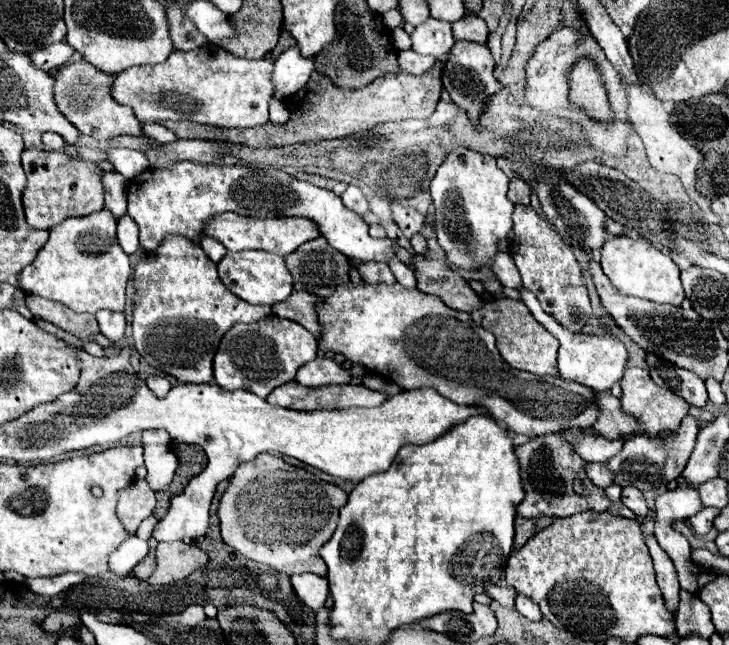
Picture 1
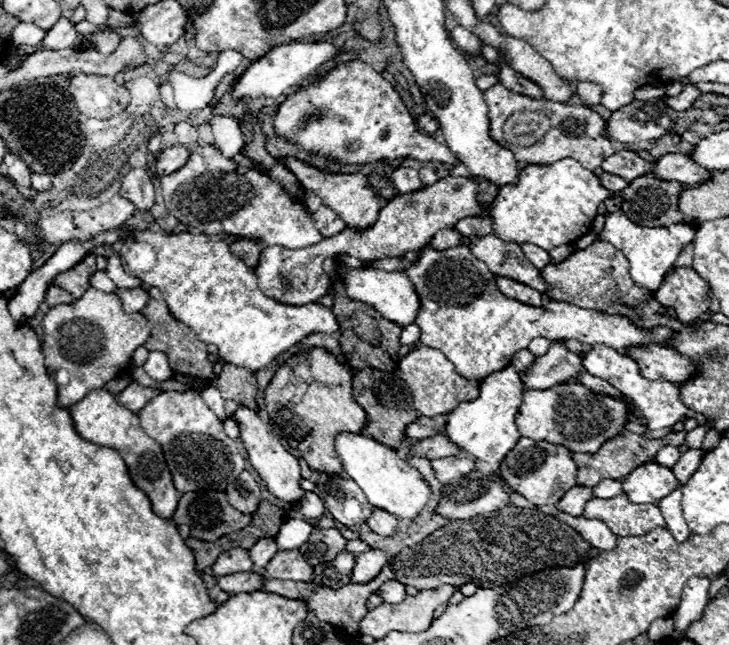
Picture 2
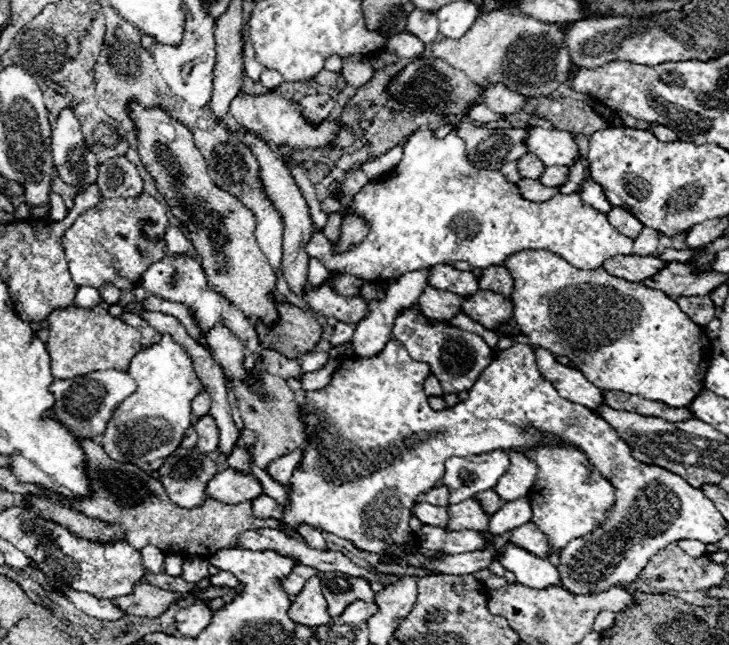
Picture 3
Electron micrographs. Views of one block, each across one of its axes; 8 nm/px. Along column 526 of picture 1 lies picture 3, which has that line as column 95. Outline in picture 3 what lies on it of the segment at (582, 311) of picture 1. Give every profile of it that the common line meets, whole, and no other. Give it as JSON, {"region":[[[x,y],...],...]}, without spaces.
{"region":[[[150,196],[102,200],[80,214],[64,234],[64,250],[72,280],[76,286],[100,288],[110,282],[118,290],[134,290],[148,266],[164,258],[166,226],[166,208]]]}

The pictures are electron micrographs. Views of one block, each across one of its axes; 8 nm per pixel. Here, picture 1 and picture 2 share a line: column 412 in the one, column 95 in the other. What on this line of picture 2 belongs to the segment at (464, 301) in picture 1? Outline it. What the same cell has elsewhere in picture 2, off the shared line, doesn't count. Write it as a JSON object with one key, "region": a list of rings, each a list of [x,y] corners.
{"region":[[[90,254],[80,264],[70,268],[68,272],[62,272],[60,276],[56,276],[56,280],[52,284],[70,292],[72,298],[76,300],[90,288],[90,274],[94,274],[94,272],[96,272],[96,256]]]}

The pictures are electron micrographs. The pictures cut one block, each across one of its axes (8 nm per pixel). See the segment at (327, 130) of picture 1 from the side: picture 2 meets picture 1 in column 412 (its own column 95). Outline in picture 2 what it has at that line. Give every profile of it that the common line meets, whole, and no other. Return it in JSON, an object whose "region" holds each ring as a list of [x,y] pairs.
{"region":[[[72,76],[68,92],[80,114],[98,120],[108,120],[120,114],[130,102],[128,90],[110,76]]]}

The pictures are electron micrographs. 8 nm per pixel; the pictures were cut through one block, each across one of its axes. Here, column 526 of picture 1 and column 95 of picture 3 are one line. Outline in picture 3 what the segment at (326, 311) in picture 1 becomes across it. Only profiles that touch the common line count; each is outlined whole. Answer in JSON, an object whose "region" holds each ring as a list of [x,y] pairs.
{"region":[[[100,370],[70,380],[54,380],[50,392],[54,394],[54,406],[44,412],[44,418],[56,418],[72,434],[92,438],[106,430],[106,424],[112,418],[114,410],[124,402],[124,398],[136,392],[136,382],[126,372]]]}

